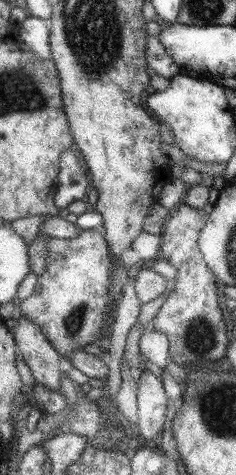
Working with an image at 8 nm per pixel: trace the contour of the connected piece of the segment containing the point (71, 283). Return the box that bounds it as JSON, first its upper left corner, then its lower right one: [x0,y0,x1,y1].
[16,228,117,358]

